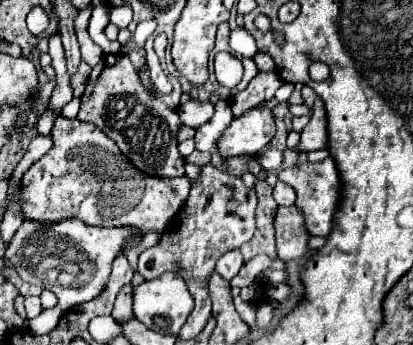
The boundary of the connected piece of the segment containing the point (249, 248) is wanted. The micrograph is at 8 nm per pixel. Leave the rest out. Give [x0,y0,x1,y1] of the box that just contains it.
[239,180,277,260]

